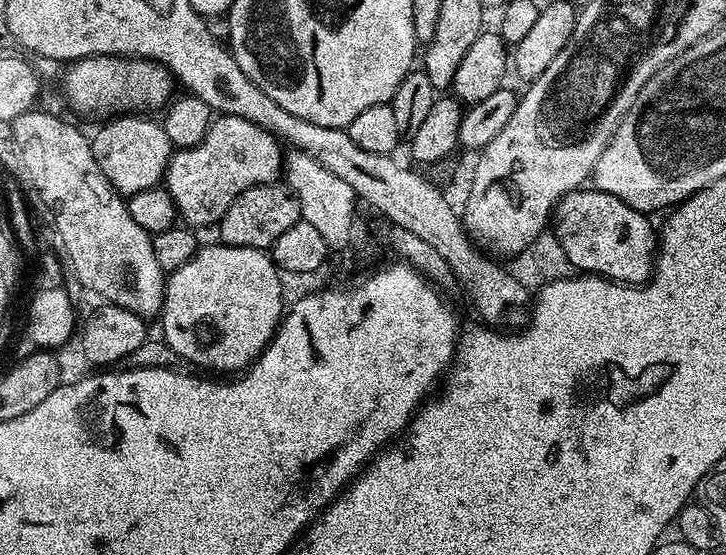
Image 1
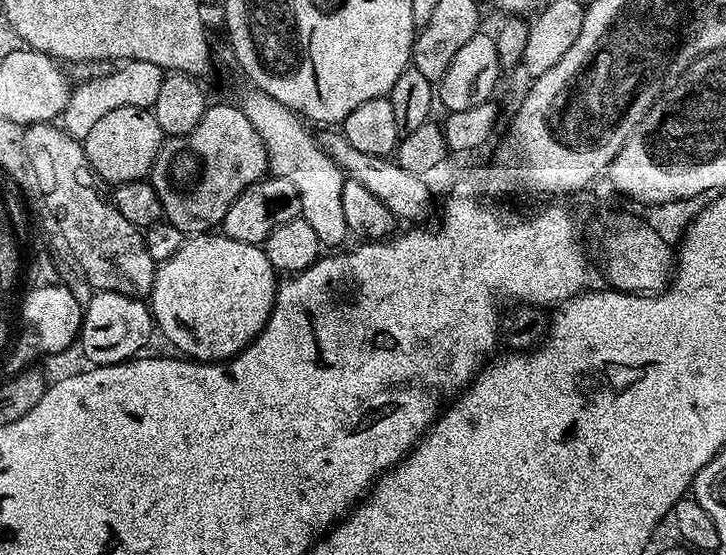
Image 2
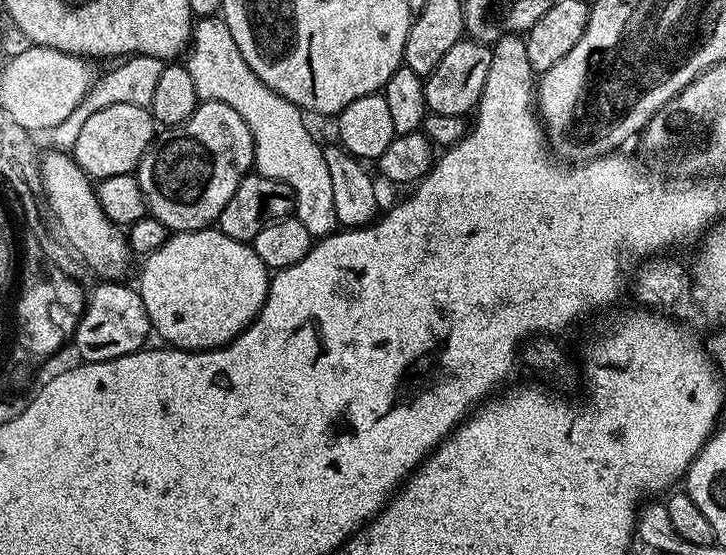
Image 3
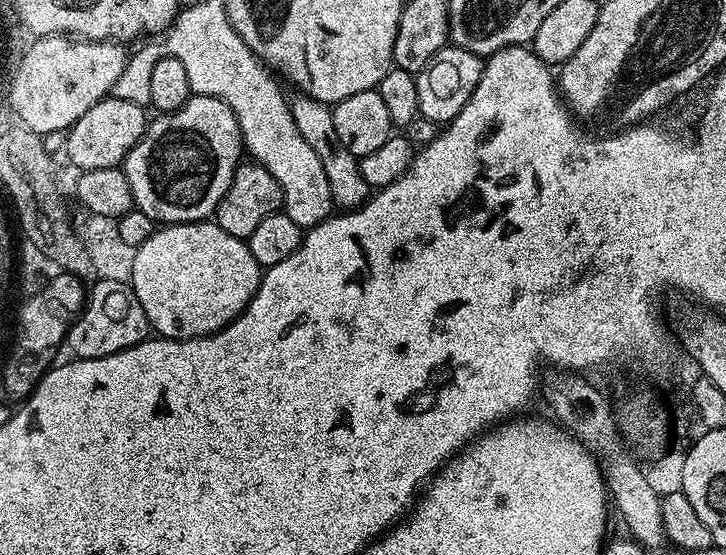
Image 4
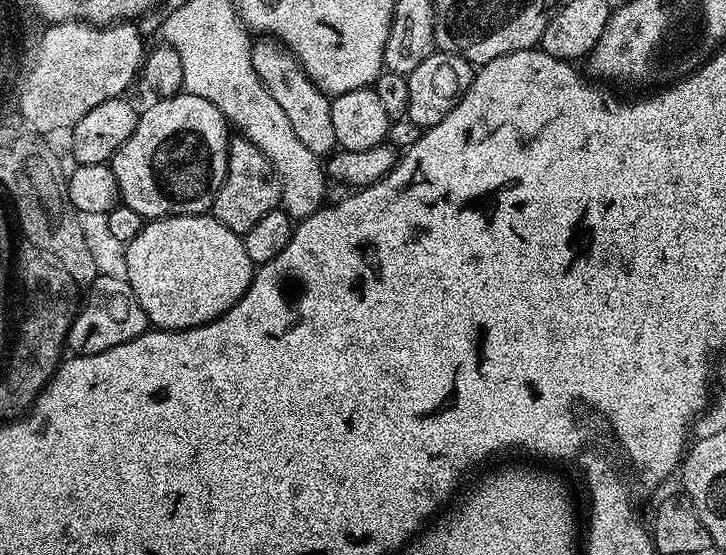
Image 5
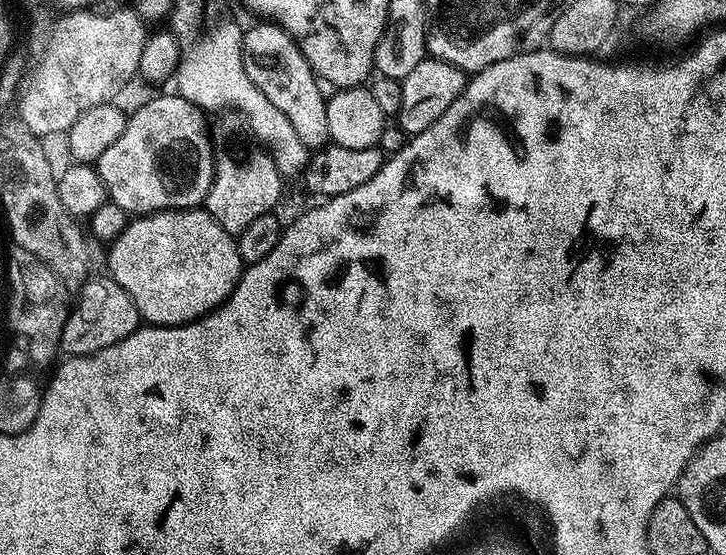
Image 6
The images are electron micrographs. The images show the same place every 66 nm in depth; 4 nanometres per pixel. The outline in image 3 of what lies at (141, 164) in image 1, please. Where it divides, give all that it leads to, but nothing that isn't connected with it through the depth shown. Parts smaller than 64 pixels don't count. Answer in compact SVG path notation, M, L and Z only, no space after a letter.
M129 103L105 106L87 119L70 155L76 165L96 182L114 178L114 174L132 174L152 145L157 132L158 125L147 107Z

